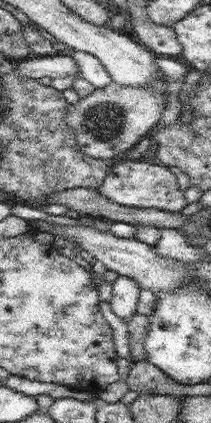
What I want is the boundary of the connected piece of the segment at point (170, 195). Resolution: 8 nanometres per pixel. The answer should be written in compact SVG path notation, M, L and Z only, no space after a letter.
M139 159L111 165L103 183L97 187L97 191L113 203L127 205L127 207L139 207L139 209L155 207L155 209L165 209L165 211L181 211L183 207L189 205L185 199L185 191L179 189L177 177L169 171L169 167L141 163Z

